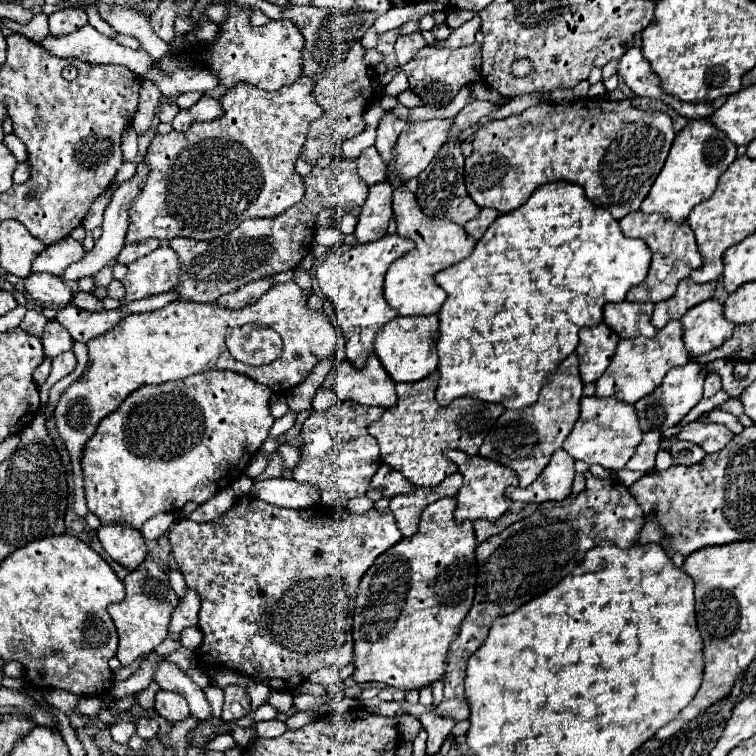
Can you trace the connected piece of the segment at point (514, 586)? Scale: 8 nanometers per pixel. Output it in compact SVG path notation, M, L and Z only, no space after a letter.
M589 476L587 490L581 492L567 514L563 508L537 508L531 516L511 524L501 534L491 536L477 546L477 588L475 600L461 622L459 636L451 642L445 664L445 694L443 702L433 710L437 716L451 718L455 722L469 718L469 706L463 692L465 660L483 644L489 626L495 618L515 612L525 602L553 588L585 558L585 552L601 542L611 542L619 548L629 548L637 544L639 532L643 528L643 510L629 490L615 480L599 480Z

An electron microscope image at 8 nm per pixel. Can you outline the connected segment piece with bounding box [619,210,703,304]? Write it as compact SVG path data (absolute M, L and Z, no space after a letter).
M631 212L629 216L619 220L621 230L629 238L641 238L653 252L653 260L649 266L647 278L639 284L633 286L627 292L627 302L661 302L667 300L675 294L677 284L691 274L691 270L699 268L703 264L703 256L699 252L697 240L693 230L689 228L687 222L669 222L661 214L643 214L643 212Z

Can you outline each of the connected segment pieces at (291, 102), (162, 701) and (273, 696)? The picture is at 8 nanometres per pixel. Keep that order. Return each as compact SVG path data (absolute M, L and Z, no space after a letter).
M301 76L289 86L275 92L265 92L253 84L235 84L219 98L223 114L211 122L193 124L185 132L171 130L165 136L155 136L147 162L151 164L143 192L129 210L129 232L125 244L135 244L147 238L171 240L177 236L193 240L213 240L233 232L247 218L273 218L297 204L303 198L305 184L295 170L295 160L301 154L307 128L323 110L315 102L313 82Z
M159 690L155 696L155 710L161 718L169 720L169 722L179 722L183 718L189 716L189 706L187 700L177 694L177 692L167 692L167 690Z
M271 690L269 694L269 704L273 708L277 708L279 712L289 712L291 706L293 706L293 694L291 692L285 692L285 690Z

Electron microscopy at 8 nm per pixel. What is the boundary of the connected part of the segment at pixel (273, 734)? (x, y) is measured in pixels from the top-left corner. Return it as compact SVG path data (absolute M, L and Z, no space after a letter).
M277 720L257 722L257 724L255 724L255 730L257 730L257 734L263 736L263 738L277 738L277 736L283 734L283 728L281 728L281 724L279 724Z

